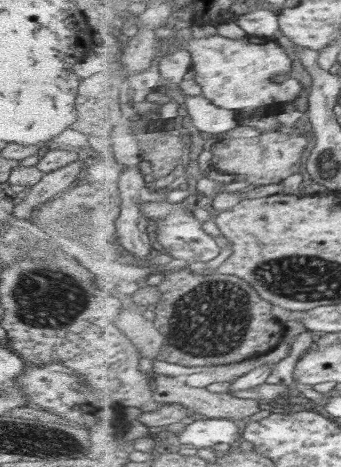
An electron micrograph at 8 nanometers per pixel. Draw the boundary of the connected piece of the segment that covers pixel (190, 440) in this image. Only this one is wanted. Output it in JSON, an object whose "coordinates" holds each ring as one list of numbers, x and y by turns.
{"coordinates":[[195,418,183,431,177,434,185,446,208,448,217,443,235,443,243,422,226,418]]}

